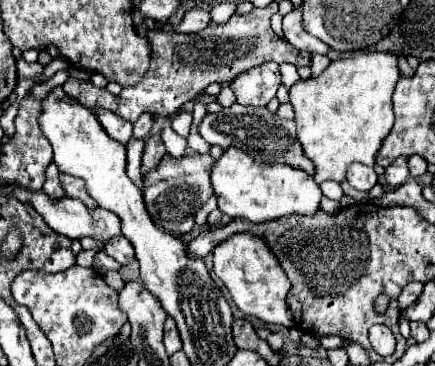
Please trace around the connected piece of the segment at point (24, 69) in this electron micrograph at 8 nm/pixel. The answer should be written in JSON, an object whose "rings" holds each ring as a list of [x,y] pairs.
{"rings":[[[18,60],[18,76],[20,78],[36,78],[36,76],[42,76],[44,74],[44,66],[42,64],[38,64],[38,62],[34,62],[34,64],[30,64],[30,62],[26,62],[26,60]]]}

